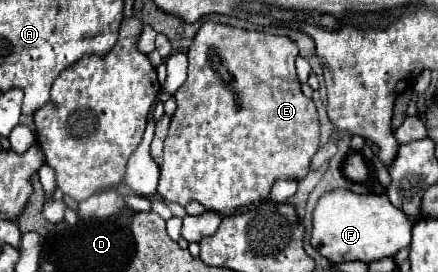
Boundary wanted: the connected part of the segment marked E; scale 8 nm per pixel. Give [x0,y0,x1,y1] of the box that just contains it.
[159,21,319,215]

